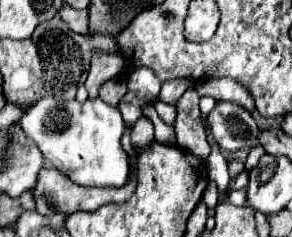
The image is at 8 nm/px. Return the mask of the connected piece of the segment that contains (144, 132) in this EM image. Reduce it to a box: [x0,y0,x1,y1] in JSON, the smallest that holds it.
[130,116,154,148]

